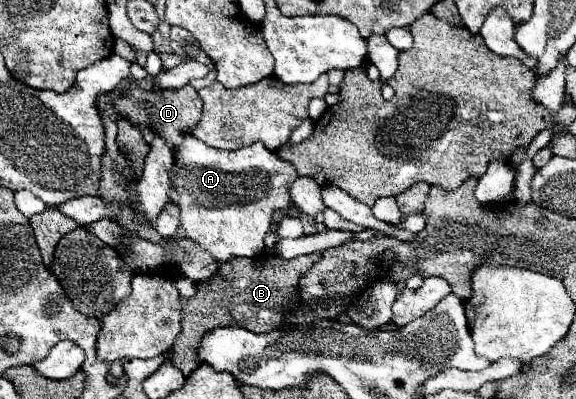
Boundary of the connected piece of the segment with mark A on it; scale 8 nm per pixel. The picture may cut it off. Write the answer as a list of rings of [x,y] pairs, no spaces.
[[[191,134],[183,136],[183,144],[173,150],[175,166],[171,172],[173,178],[173,198],[181,210],[181,228],[183,236],[207,250],[215,262],[229,262],[237,256],[257,256],[263,252],[263,238],[271,228],[273,212],[287,210],[293,206],[287,186],[299,174],[287,162],[279,160],[275,152],[267,150],[263,144],[251,144],[241,150],[215,150],[205,142],[197,140]]]

